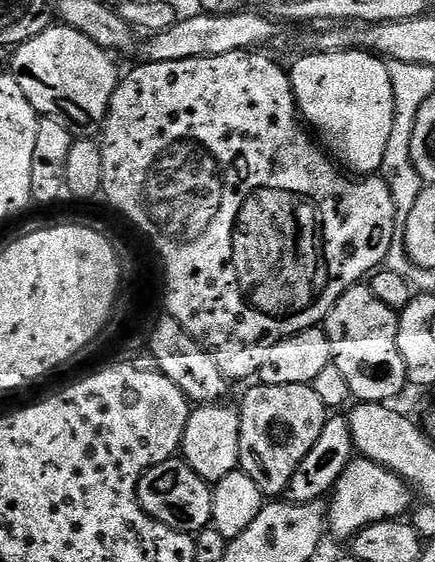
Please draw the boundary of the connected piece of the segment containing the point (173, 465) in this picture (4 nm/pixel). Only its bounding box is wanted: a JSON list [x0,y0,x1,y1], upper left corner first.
[137,457,213,533]

